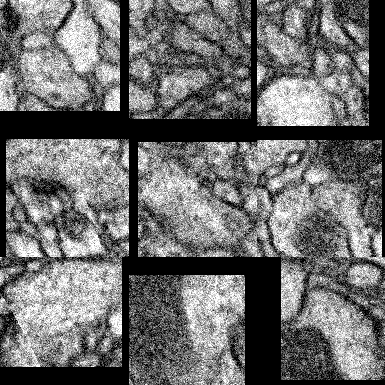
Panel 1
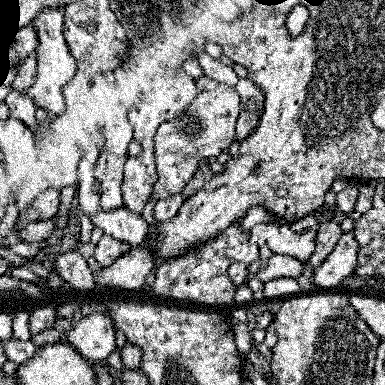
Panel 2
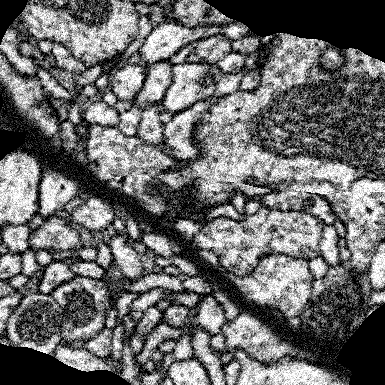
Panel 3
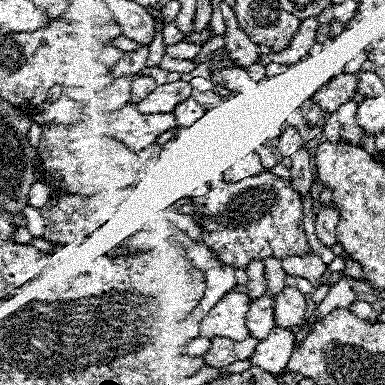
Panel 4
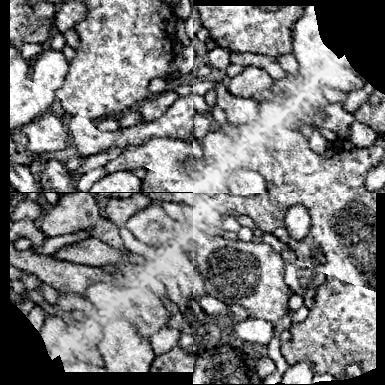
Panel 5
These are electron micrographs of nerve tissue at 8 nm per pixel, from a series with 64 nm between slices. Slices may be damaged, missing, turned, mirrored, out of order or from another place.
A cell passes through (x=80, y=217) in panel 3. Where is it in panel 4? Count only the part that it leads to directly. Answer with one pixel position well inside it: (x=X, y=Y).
(x=291, y=139)

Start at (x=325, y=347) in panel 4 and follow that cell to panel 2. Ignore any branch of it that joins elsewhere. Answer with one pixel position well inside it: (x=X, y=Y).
(x=324, y=359)

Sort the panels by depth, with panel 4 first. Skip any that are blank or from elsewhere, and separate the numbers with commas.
4, 3, 2, 1, 5

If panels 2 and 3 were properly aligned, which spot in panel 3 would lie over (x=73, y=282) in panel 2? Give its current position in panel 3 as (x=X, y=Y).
(x=119, y=265)

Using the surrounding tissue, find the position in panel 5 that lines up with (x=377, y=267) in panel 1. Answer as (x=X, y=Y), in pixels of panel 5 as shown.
(x=236, y=95)

